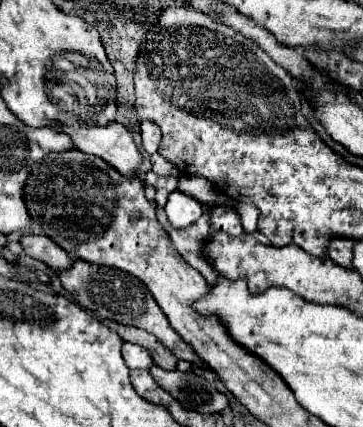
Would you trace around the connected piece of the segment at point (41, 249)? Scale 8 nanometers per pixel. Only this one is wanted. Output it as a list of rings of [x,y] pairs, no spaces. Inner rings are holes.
[[[28,233],[28,235],[22,235],[20,243],[24,247],[24,253],[42,261],[50,269],[52,275],[70,269],[74,263],[74,259],[70,259],[68,253],[62,247],[58,247],[52,239],[48,239],[46,235]]]

